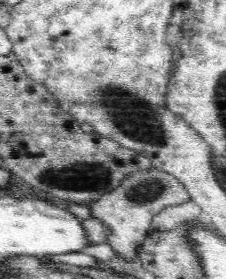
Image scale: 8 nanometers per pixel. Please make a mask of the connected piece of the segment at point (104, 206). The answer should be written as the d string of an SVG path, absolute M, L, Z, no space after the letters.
M153 168L151 171L141 170L141 172L129 174L117 189L101 196L89 206L93 219L110 226L111 232L106 236L106 243L119 258L123 258L125 262L131 262L138 256L137 252L143 240L153 230L151 226L153 218L164 208L180 205L188 200L190 200L188 190L177 181L177 178Z

